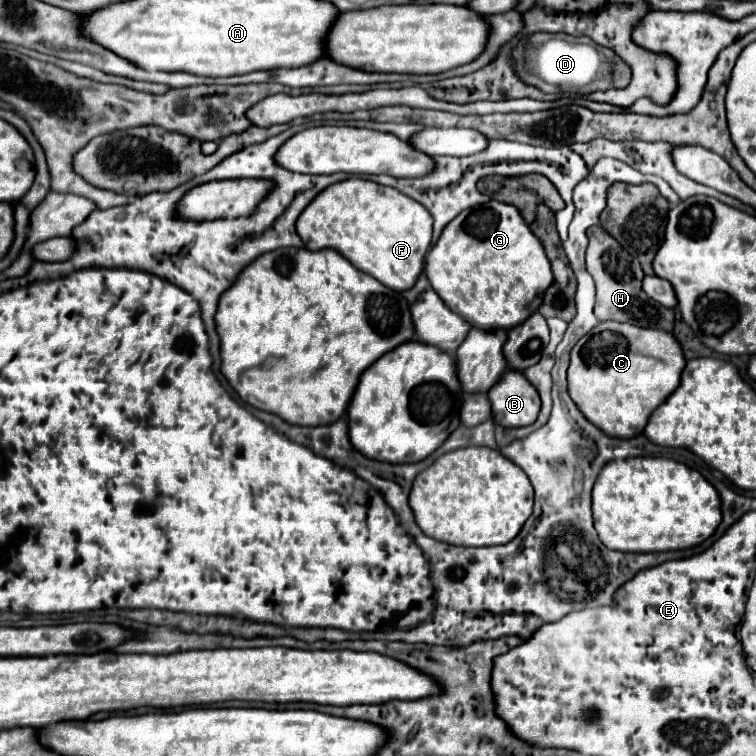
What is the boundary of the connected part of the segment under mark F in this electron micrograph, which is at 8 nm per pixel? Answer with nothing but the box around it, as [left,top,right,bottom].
[296,179,432,291]

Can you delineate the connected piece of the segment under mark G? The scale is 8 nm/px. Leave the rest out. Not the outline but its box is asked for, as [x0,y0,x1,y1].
[426,201,552,331]

